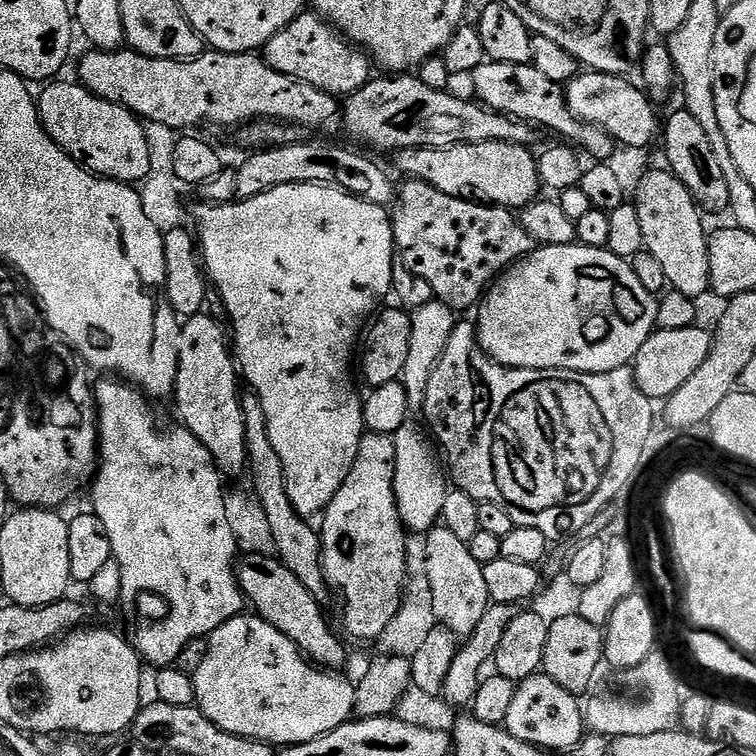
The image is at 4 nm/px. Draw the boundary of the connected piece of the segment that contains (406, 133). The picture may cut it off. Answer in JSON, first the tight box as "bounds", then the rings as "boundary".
{"bounds":[342,74,529,154],"boundary":[[[392,74],[384,78],[388,80],[376,79],[369,79],[342,104],[342,125],[360,144],[369,144],[372,148],[395,154],[401,148],[449,148],[452,144],[477,144],[491,140],[511,140],[514,144],[523,145],[529,143],[529,125],[501,116],[499,112],[485,110],[479,103],[467,104],[451,96],[451,91],[430,90],[430,86],[426,86],[415,75]]]}

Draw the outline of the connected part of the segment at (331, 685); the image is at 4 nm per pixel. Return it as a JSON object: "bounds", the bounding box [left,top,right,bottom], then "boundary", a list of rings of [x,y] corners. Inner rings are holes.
{"bounds":[195,614,356,746],"boundary":[[[241,614],[230,618],[207,637],[206,658],[198,673],[198,691],[195,707],[214,726],[230,734],[238,734],[255,740],[265,740],[273,746],[287,746],[310,742],[353,719],[356,685],[344,674],[333,674],[313,666],[303,652],[286,634],[282,634],[270,622],[255,614]]]}

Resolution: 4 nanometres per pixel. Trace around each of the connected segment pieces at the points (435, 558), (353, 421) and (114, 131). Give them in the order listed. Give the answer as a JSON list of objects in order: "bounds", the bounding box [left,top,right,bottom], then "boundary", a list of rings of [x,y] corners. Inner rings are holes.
[{"bounds":[422,527,490,638],"boundary":[[[446,527],[429,528],[423,540],[428,561],[422,564],[422,570],[429,576],[430,590],[433,591],[436,623],[451,631],[455,637],[466,638],[474,626],[482,622],[482,614],[486,614],[490,603],[484,565],[474,562],[474,554],[470,554],[468,545]]]},{"bounds":[196,184,396,518],"boundary":[[[291,184],[266,190],[249,200],[237,199],[230,204],[200,206],[196,212],[196,228],[198,248],[202,253],[202,264],[206,269],[207,279],[211,287],[220,292],[227,319],[232,320],[230,332],[234,337],[234,359],[243,379],[244,376],[248,379],[247,387],[255,391],[261,400],[270,442],[273,443],[274,450],[282,460],[289,500],[299,516],[312,518],[315,512],[316,515],[323,513],[334,498],[334,494],[338,494],[342,482],[346,482],[346,474],[350,474],[354,462],[358,459],[360,440],[366,434],[362,396],[361,393],[356,393],[356,388],[352,385],[351,368],[354,368],[354,353],[357,351],[358,341],[370,317],[385,303],[384,295],[387,297],[392,291],[392,261],[396,252],[396,243],[389,209],[379,204],[371,204],[369,200],[361,200],[360,197],[344,191],[343,188],[326,184]]]},{"bounds":[38,82,150,186],"boundary":[[[52,82],[47,85],[48,88],[41,96],[38,96],[38,107],[40,110],[40,121],[45,130],[48,131],[48,136],[57,144],[57,146],[64,151],[70,158],[74,158],[74,162],[78,162],[84,167],[87,172],[91,172],[94,176],[103,176],[106,180],[117,180],[120,184],[131,184],[133,186],[139,185],[140,180],[145,178],[146,172],[150,170],[150,149],[147,146],[146,134],[144,133],[145,125],[142,123],[140,117],[133,114],[129,108],[123,108],[121,104],[114,102],[106,102],[102,98],[98,98],[93,94],[89,88],[84,87],[79,82],[73,84],[56,84],[60,82]]]}]

